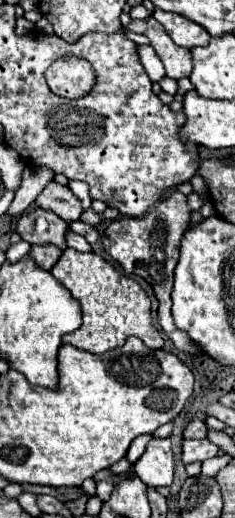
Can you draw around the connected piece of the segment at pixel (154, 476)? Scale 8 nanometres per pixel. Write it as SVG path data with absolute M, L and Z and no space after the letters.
M152 438L144 456L134 464L138 478L146 486L170 486L174 476L174 456L168 438Z

